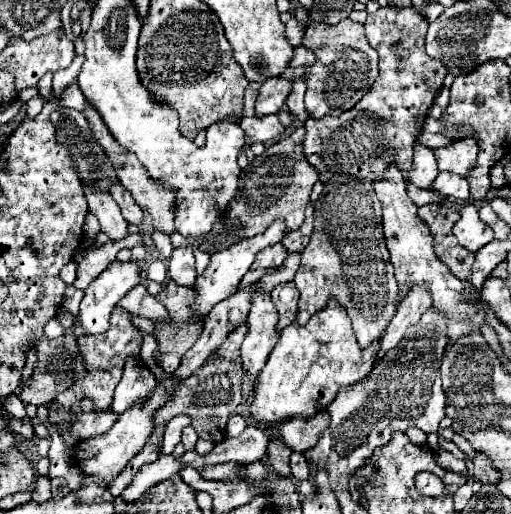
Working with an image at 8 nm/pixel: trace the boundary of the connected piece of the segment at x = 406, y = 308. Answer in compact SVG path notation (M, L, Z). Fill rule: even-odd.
M413 287L405 299L399 303L399 309L397 309L397 315L393 317L393 321L389 323L383 339L381 339L381 349L375 357L375 363L379 363L379 359L383 359L383 355L399 345L403 341L403 335L407 333L407 329L411 325L415 325L421 315L431 307L431 297L429 297L429 291L425 287Z

